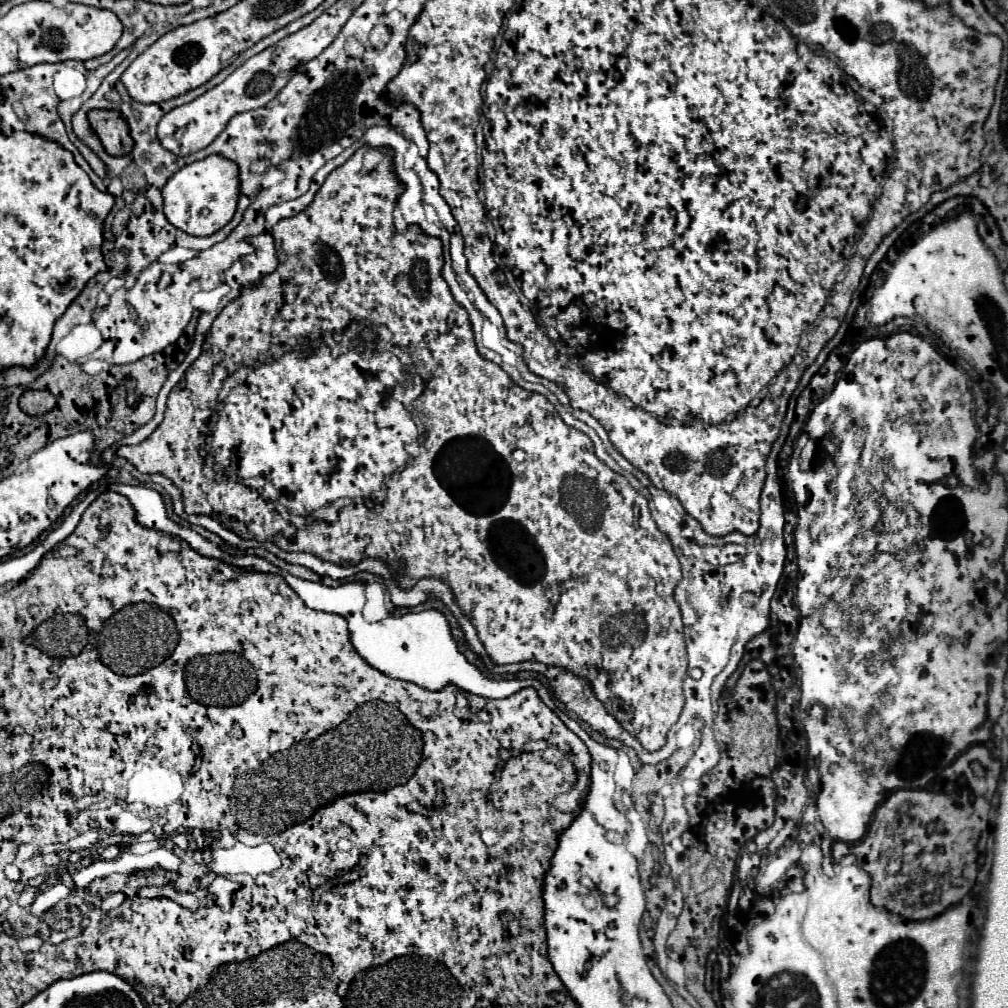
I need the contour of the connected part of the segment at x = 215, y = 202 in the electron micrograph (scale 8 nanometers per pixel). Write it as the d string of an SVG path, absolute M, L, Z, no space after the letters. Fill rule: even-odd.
M211 155L207 159L185 165L161 189L165 201L165 217L171 225L189 235L213 235L215 231L225 227L235 213L239 197L237 175L237 165L221 155ZM203 209L207 209L209 213L203 215Z

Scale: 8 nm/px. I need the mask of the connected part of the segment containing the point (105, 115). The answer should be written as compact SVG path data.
M93 109L87 113L89 125L95 131L95 135L101 139L105 151L113 157L123 157L131 153L133 139L129 135L127 123L117 111L103 111Z

